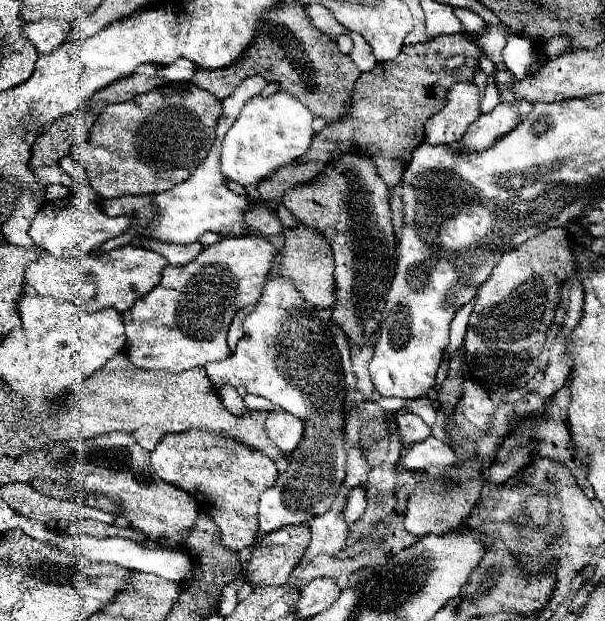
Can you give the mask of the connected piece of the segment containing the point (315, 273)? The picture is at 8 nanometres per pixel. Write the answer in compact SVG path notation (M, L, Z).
M284 205L276 207L280 223L284 225L284 247L280 251L280 273L292 281L296 291L302 293L302 297L314 305L316 309L332 309L336 303L334 297L334 259L328 241L310 227L304 227L296 223L296 219L286 211Z

